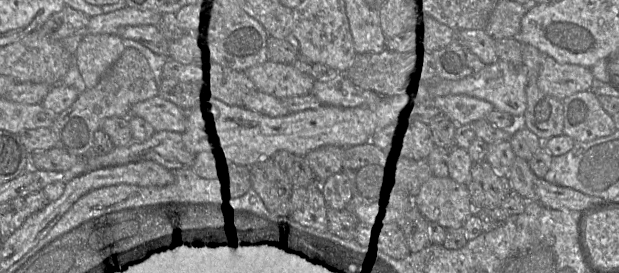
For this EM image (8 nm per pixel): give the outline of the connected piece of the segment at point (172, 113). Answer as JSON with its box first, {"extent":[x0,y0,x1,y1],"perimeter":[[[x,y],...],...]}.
{"extent":[130,95,187,133],"perimeter":[[[159,95],[134,104],[130,117],[145,119],[156,132],[175,131],[183,133],[187,127],[187,112]]]}

